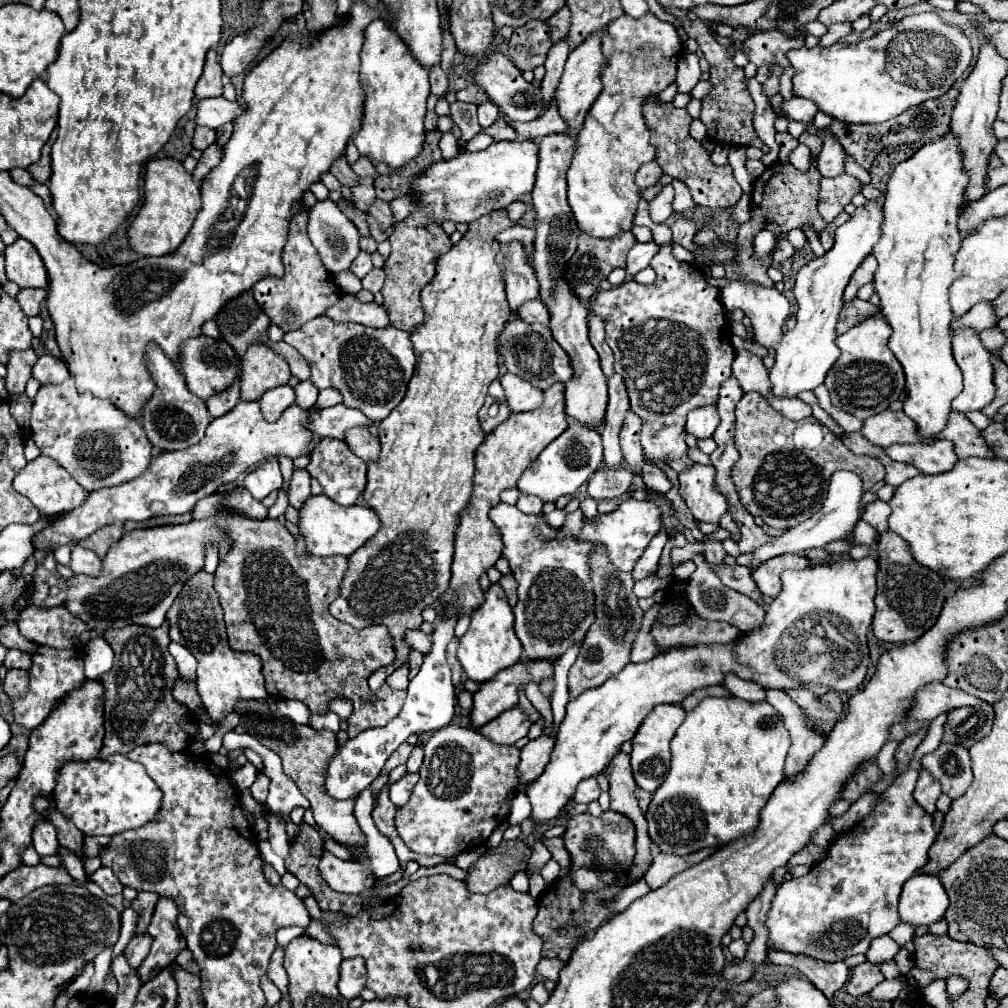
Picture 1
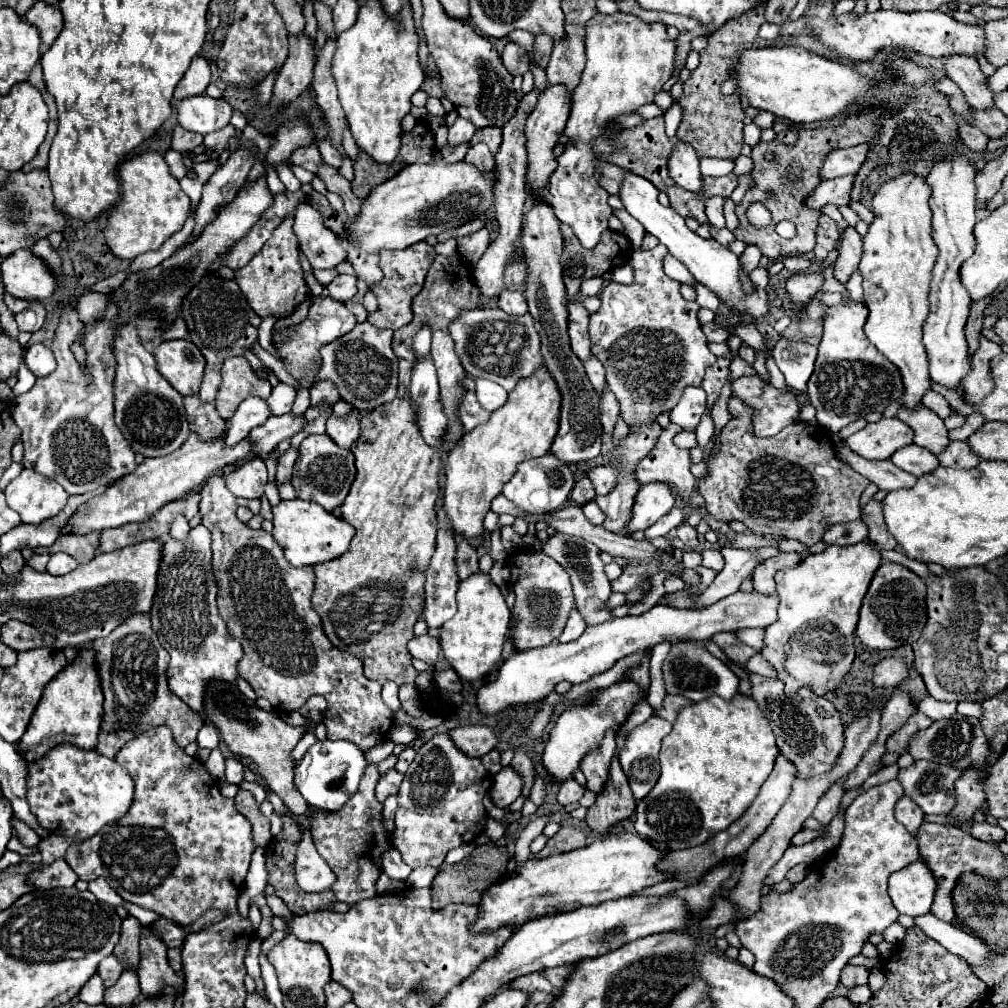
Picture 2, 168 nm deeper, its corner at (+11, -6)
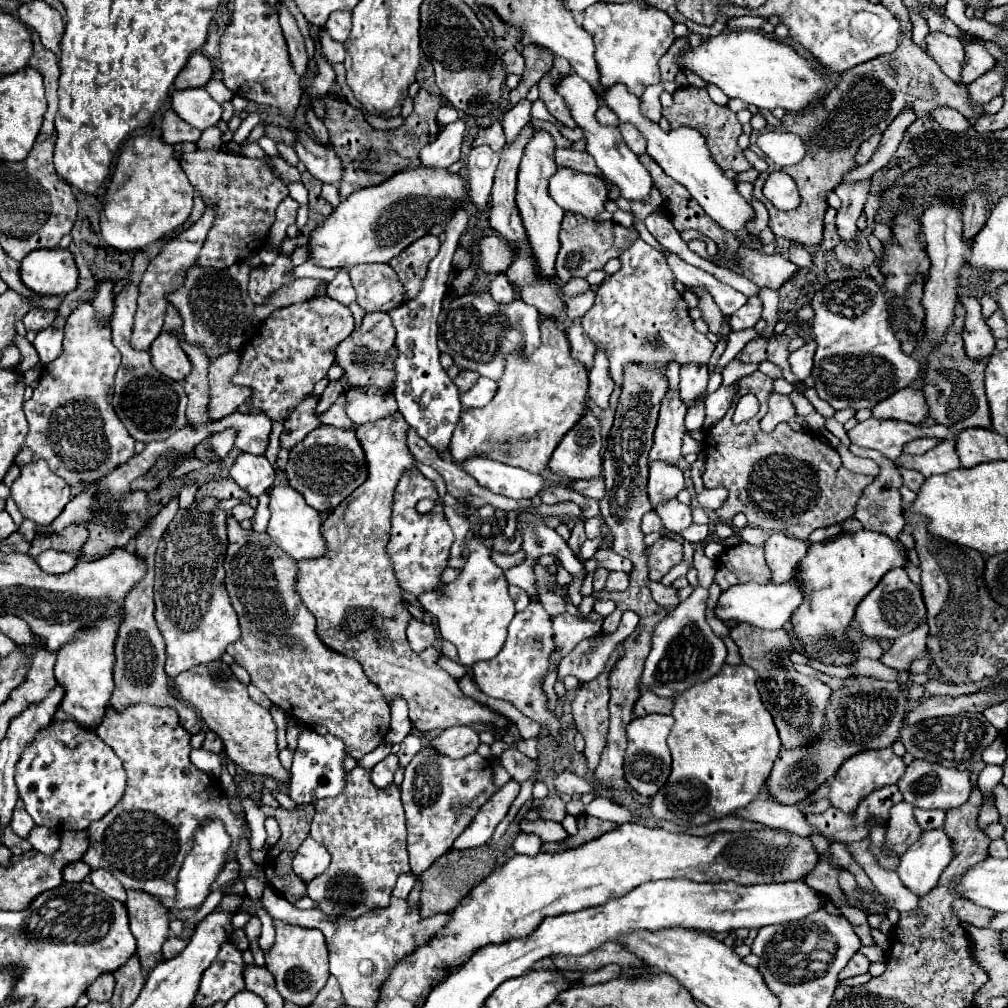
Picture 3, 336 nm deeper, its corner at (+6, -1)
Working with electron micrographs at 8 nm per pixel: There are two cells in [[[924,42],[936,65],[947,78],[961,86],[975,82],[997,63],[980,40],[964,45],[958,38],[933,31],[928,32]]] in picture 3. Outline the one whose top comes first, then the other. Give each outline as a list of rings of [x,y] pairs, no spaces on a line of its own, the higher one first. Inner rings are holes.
[[[938,31],[928,32],[924,42],[928,48],[927,53],[947,78],[959,83],[965,59],[965,45],[958,38]]]
[[[980,40],[965,44],[965,59],[959,84],[968,86],[991,70],[997,61],[991,56]]]

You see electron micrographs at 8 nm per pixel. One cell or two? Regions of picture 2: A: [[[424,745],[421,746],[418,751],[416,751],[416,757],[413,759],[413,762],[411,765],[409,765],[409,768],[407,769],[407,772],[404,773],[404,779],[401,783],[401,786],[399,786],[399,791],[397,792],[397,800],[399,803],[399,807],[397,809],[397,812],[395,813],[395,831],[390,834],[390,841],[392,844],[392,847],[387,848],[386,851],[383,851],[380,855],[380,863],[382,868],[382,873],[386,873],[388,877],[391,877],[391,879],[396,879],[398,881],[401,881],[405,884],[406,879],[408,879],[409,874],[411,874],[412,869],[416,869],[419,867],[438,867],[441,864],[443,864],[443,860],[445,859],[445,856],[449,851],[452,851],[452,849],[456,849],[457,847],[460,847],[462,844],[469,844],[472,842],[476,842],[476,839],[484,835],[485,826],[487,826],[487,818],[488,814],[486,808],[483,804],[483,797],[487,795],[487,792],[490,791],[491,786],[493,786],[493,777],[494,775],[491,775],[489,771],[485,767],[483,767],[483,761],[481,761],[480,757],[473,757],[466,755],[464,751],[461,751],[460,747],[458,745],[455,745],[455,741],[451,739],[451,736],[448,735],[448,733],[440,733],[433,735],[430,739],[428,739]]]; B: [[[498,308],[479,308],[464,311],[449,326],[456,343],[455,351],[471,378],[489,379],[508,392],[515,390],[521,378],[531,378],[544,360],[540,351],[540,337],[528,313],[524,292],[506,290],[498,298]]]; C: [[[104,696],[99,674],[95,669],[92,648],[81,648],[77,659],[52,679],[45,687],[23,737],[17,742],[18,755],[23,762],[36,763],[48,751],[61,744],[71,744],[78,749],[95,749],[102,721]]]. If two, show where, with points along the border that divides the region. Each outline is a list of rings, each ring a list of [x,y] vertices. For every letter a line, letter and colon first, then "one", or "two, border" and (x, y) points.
A: two, border (392, 847), (395, 848), (402, 860), (411, 869)
B: two, border (498, 308), (517, 316), (527, 313)
C: one

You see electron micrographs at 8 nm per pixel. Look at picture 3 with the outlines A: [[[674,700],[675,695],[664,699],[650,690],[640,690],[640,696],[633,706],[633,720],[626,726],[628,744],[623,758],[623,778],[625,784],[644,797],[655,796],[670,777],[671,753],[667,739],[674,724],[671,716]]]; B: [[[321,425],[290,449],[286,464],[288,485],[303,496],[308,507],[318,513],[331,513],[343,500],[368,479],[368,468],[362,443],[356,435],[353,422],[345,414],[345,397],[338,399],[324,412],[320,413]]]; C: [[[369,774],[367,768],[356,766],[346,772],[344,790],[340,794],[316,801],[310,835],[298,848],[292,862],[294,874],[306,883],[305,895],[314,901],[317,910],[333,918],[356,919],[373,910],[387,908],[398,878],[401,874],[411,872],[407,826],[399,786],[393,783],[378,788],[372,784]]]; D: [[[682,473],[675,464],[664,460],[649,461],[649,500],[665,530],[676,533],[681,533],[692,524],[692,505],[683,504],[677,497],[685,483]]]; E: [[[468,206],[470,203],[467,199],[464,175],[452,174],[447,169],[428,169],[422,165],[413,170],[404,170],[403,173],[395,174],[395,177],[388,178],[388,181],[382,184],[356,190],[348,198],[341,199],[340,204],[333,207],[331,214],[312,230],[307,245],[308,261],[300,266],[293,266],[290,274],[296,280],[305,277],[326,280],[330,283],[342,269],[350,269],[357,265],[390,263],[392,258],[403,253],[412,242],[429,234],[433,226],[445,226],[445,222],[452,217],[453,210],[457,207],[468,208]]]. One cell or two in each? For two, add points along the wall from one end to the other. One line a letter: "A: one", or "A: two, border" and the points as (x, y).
A: two, border (670, 715), (665, 713), (648, 713), (633, 719)
B: two, border (321, 424), (334, 425), (336, 427), (353, 426)
C: two, border (309, 837), (325, 848), (330, 860), (321, 873), (306, 883)
D: two, border (677, 497), (664, 498), (653, 507)
E: two, border (308, 261), (322, 267), (339, 267), (341, 269)

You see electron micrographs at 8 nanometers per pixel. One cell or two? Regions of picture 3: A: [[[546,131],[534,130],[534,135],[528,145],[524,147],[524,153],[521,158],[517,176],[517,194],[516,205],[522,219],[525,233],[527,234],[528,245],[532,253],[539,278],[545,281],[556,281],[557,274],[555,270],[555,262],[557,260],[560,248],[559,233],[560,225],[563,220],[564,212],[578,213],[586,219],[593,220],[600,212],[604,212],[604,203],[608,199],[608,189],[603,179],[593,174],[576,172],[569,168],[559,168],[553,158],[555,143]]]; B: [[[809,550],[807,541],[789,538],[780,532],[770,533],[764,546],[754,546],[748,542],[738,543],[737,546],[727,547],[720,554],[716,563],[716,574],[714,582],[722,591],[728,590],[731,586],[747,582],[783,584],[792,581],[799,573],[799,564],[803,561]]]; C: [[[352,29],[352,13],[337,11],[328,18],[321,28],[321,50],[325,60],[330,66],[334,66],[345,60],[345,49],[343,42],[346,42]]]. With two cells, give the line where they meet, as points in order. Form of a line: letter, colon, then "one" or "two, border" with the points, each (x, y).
A: two, border (558, 167), (549, 178), (548, 194), (564, 211)
B: two, border (763, 547), (763, 556), (769, 568), (771, 581)
C: two, border (323, 27), (333, 39), (342, 43)

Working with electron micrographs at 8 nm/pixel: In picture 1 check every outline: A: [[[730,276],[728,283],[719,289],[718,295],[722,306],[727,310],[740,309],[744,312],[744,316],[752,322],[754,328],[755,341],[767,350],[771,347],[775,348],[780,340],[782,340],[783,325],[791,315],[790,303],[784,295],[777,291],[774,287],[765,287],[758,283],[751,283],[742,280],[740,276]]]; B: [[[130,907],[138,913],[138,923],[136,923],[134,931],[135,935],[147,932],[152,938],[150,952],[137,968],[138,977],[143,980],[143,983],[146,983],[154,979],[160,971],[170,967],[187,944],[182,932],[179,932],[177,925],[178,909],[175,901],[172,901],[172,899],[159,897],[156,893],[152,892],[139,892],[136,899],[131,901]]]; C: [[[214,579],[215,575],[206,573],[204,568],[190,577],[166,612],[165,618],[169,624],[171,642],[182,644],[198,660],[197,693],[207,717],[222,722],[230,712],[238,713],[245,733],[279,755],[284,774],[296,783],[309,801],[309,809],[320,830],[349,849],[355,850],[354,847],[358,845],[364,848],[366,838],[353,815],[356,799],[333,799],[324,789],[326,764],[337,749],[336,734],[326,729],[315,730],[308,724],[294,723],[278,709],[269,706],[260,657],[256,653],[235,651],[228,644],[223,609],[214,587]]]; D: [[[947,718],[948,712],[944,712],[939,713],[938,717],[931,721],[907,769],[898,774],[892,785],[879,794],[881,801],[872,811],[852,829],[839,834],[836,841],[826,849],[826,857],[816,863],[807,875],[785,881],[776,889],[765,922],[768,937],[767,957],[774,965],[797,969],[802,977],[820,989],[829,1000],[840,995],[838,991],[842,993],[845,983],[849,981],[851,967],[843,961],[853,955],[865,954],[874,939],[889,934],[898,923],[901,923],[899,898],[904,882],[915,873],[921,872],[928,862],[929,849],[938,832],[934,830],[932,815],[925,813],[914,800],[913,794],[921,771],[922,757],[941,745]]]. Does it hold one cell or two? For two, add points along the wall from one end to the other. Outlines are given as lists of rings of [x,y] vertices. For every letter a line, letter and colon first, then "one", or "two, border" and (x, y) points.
A: one
B: two, border (159, 897), (147, 925), (147, 931)
C: two, border (267, 699), (242, 700), (232, 709), (233, 711)
D: two, border (768, 951), (784, 950), (811, 956), (816, 960), (842, 962)

